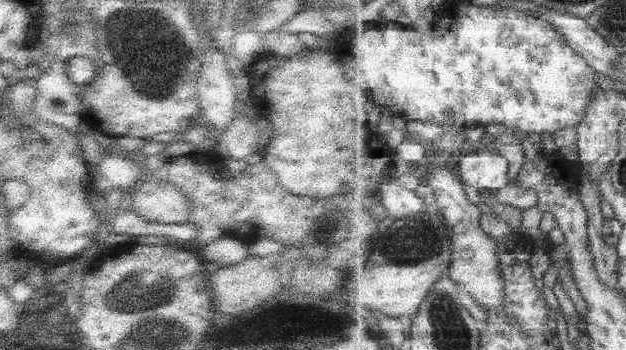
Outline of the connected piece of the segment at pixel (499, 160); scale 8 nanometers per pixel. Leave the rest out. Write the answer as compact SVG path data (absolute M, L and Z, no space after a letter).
M471 148L458 159L458 172L464 183L479 190L495 191L512 184L508 170L508 158L492 148Z

